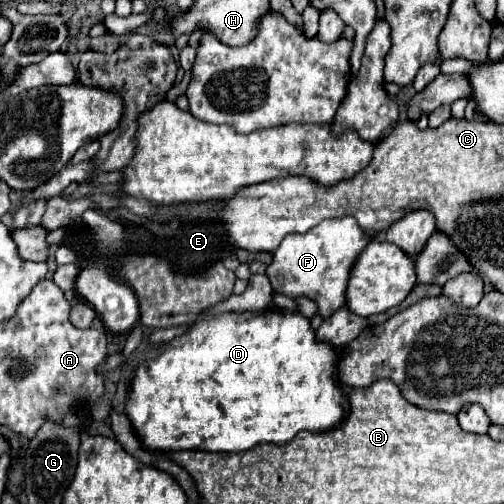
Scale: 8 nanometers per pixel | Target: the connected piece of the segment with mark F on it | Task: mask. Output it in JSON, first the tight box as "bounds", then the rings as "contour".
{"bounds":[267,217,377,319],"contour":[[[353,217],[327,219],[303,235],[287,235],[279,249],[273,253],[271,265],[267,267],[267,277],[273,285],[273,291],[287,297],[307,295],[319,305],[319,311],[325,319],[331,317],[331,313],[335,313],[347,301],[345,295],[353,261],[359,259],[361,251],[373,239],[377,239],[377,235],[363,233]]]}

